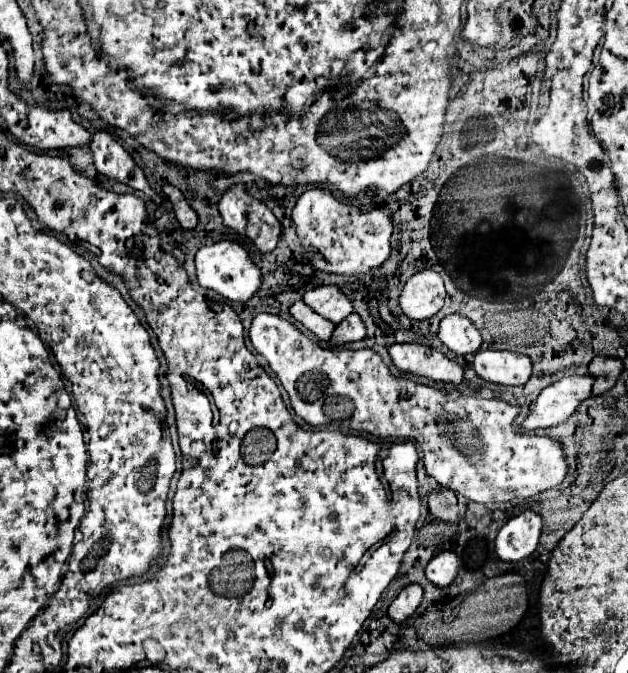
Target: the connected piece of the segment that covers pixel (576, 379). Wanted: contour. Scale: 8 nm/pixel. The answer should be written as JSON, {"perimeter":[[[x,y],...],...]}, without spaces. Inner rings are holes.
{"perimeter":[[[574,375],[548,385],[546,389],[542,389],[538,399],[534,401],[534,409],[530,411],[530,415],[524,419],[520,427],[528,431],[548,429],[566,421],[576,411],[580,401],[592,395],[590,393],[592,383],[594,383],[592,375],[584,375],[584,377]]]}

